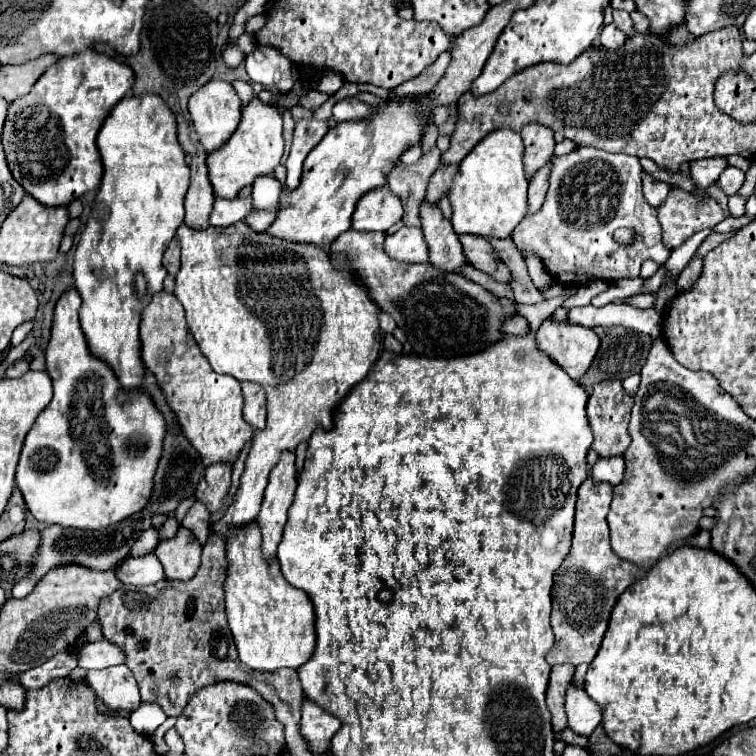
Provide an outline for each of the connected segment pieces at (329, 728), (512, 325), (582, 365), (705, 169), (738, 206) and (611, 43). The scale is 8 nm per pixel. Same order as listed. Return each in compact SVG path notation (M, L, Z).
M303 699L303 713L301 713L301 733L311 743L311 749L323 753L329 749L331 737L341 727L339 719L331 717L327 711L319 709L309 699Z
M515 315L515 317L507 319L501 329L503 329L503 333L509 333L509 335L527 335L529 333L529 323L527 323L525 317Z
M543 321L537 331L539 349L545 351L571 379L583 379L599 349L599 337L593 329L571 325L567 321Z
M715 157L715 159L701 159L691 163L691 179L695 181L695 191L693 195L697 199L707 199L705 191L709 189L709 185L715 183L715 179L719 177L719 173L727 167L725 159Z
M731 195L731 197L728 197L728 207L730 217L741 217L745 213L745 197Z
M611 23L611 25L605 25L603 27L603 31L601 31L601 35L599 35L599 41L601 41L601 45L603 45L603 49L607 49L607 51L617 51L617 49L621 49L623 45L625 45L625 35Z

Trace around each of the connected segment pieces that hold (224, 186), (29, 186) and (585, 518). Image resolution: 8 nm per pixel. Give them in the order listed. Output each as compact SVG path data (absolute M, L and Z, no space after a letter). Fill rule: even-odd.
M255 97L249 105L243 107L241 123L231 135L231 139L221 149L207 155L207 169L213 193L223 199L235 199L239 189L251 185L257 175L271 175L275 171L281 161L283 149L283 117L279 109L275 107L275 103L263 103Z
M85 49L81 53L61 57L55 65L51 65L43 77L33 85L31 93L23 99L11 103L3 133L3 145L7 153L7 165L13 177L23 185L23 189L33 195L39 203L47 207L67 205L87 191L93 191L101 183L103 165L97 149L97 133L109 115L109 111L131 91L135 83L133 69L125 63L119 63L95 49Z
M591 477L583 481L577 493L577 511L575 511L575 531L571 553L565 557L563 565L553 575L553 611L551 627L555 633L555 645L547 653L547 663L553 665L589 665L599 647L601 639L609 625L611 609L617 597L633 585L637 577L635 565L623 561L609 545L609 527L607 513L613 499L613 485L595 483Z

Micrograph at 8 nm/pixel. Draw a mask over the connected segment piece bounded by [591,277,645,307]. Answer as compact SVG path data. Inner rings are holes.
M641 277L633 279L621 279L615 281L609 290L596 296L591 301L595 307L603 307L608 303L612 303L615 299L626 299L633 295L643 292L645 280Z

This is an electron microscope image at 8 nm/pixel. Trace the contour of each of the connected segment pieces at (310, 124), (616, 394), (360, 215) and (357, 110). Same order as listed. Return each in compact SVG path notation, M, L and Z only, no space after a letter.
M297 121L293 129L293 141L291 141L291 151L289 159L285 163L287 167L287 179L285 179L285 189L293 191L301 183L301 173L303 173L303 161L309 155L309 151L323 139L327 133L327 121Z
M601 381L593 387L593 393L587 401L587 419L595 437L591 449L595 449L599 457L623 455L625 449L629 447L631 437L627 433L627 425L631 417L631 407L633 407L633 397L623 391L621 381Z
M385 187L373 189L363 195L353 213L353 229L357 231L387 231L391 225L401 221L403 205Z
M347 97L347 99L341 99L339 103L335 103L335 107L333 107L333 121L363 119L363 117L367 117L371 113L373 113L373 109L369 105L365 105L357 97Z

